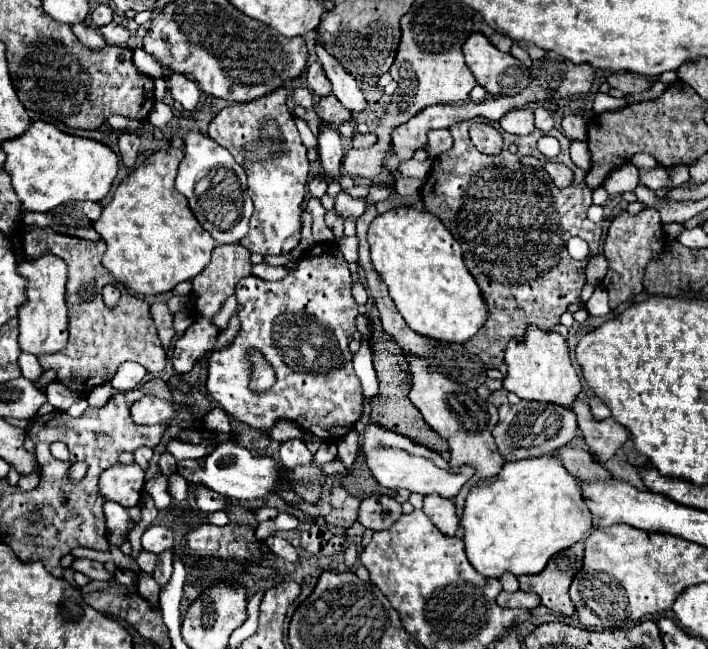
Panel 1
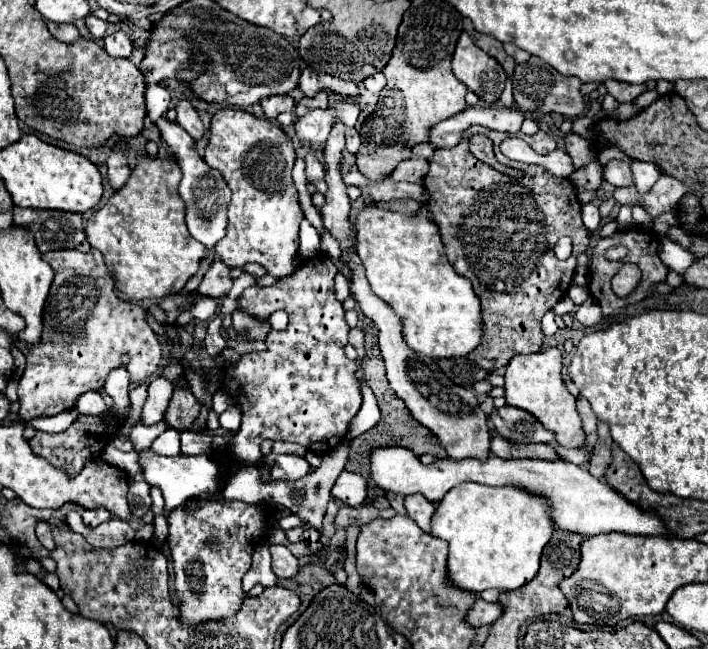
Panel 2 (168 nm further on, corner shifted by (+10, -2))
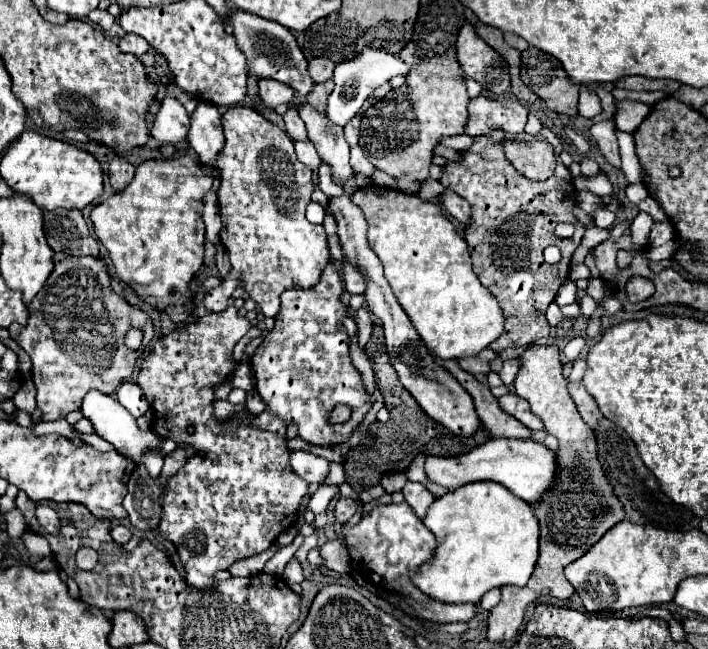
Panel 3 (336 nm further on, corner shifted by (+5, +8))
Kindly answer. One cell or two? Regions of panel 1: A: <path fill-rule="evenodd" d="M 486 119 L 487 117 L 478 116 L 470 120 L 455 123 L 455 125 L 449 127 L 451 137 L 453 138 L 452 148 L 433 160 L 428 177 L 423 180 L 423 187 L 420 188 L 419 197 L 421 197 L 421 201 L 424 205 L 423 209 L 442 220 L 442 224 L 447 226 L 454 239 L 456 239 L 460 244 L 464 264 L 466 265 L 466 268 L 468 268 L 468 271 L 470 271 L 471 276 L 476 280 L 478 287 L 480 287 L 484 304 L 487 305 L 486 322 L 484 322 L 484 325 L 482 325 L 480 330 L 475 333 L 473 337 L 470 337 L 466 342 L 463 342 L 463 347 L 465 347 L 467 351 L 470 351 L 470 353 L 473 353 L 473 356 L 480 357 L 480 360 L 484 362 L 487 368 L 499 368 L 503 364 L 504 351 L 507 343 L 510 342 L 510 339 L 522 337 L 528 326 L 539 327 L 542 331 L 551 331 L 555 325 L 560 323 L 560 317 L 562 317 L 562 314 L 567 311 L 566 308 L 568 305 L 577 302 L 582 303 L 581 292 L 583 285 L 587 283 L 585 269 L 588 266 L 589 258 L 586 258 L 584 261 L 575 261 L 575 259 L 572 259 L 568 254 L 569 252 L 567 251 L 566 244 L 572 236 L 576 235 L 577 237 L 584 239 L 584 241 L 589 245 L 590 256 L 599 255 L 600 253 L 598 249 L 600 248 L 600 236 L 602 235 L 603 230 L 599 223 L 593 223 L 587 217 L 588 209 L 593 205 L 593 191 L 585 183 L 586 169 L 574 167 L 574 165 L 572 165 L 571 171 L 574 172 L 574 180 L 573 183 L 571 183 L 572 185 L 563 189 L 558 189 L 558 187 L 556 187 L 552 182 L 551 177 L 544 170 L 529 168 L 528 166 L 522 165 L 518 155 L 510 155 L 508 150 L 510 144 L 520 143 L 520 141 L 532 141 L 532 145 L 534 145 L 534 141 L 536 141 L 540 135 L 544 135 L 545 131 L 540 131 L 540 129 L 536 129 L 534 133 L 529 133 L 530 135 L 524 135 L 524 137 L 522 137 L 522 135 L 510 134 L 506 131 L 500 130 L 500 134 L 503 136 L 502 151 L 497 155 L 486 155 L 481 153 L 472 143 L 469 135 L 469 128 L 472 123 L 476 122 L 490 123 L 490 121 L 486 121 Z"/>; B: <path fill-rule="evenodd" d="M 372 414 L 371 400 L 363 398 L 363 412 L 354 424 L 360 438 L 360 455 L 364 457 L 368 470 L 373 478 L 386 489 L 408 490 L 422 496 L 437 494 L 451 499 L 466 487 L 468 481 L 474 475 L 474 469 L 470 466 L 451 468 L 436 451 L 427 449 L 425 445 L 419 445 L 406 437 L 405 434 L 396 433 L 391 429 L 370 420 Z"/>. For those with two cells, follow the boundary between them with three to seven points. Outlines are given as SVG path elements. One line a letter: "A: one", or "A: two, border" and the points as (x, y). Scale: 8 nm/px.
A: one
B: one

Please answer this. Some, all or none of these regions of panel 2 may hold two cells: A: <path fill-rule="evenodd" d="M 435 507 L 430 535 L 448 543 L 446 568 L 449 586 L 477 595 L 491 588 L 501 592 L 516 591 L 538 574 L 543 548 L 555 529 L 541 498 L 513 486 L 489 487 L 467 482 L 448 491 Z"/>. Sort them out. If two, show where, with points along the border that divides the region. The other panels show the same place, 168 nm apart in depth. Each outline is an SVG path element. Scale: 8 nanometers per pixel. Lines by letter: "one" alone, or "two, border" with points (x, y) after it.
A: one

